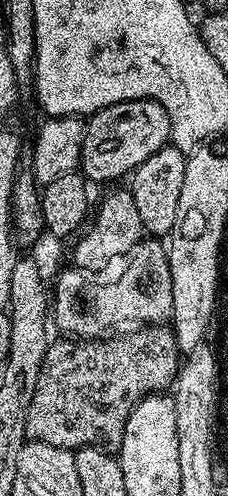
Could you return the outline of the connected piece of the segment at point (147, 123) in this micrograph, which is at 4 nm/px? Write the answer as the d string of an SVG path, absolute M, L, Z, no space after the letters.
M154 100L125 101L104 107L85 122L80 172L90 183L129 175L144 159L169 144L170 135L168 113Z

